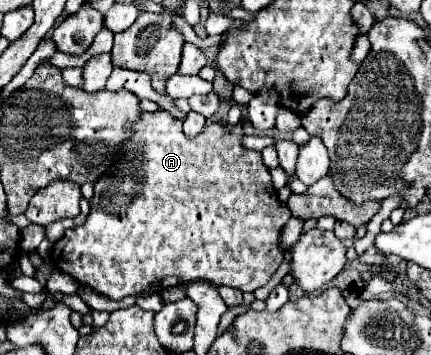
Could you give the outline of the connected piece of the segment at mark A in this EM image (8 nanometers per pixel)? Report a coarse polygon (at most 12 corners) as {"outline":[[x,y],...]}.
{"outline":[[127,126],[55,266],[253,292],[291,212],[241,126]]}

